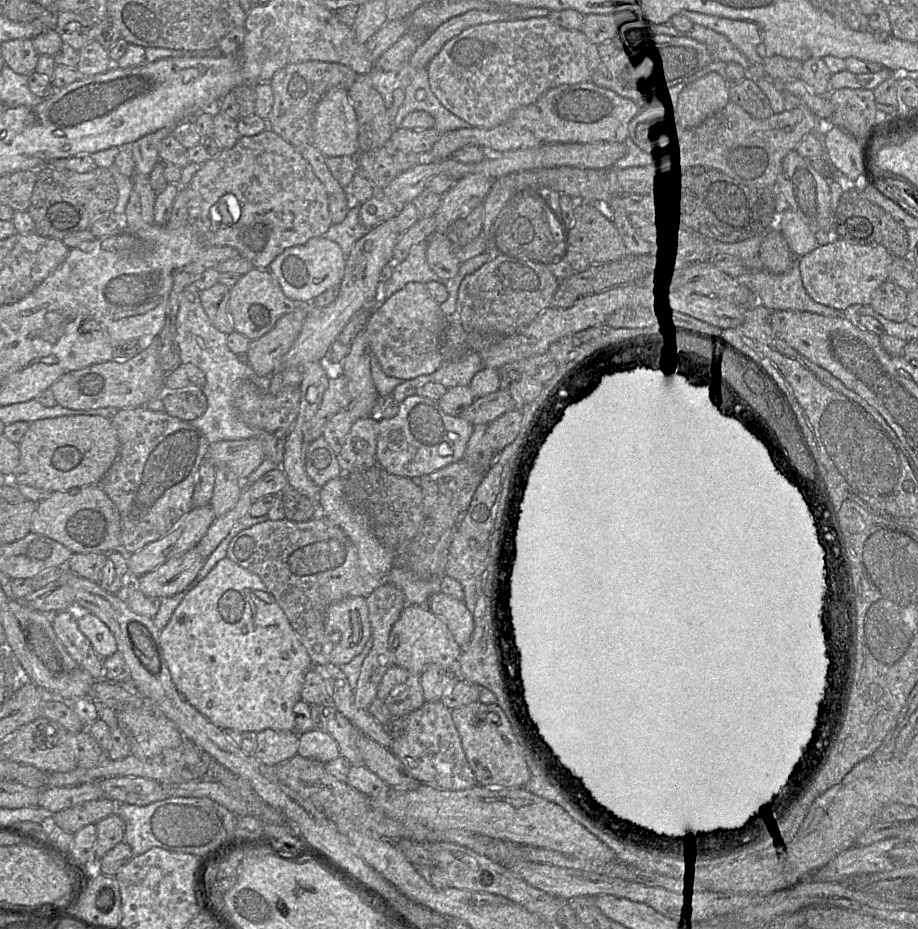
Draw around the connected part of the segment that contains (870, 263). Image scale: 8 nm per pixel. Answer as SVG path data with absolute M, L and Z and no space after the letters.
M837 238L826 245L817 245L808 254L799 257L803 285L817 302L843 312L861 305L869 305L873 292L888 280L888 266L894 261L883 246L852 244Z

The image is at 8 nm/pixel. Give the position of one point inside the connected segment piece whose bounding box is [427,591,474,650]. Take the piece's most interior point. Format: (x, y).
(454, 613)

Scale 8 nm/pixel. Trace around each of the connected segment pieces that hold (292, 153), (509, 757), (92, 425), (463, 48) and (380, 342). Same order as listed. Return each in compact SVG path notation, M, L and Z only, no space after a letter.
M270 128L253 136L241 136L237 143L230 149L223 149L216 156L205 161L201 168L194 174L191 181L185 188L187 195L188 222L198 233L199 239L205 248L215 246L230 246L235 248L241 257L249 260L254 268L268 269L271 262L285 249L304 244L309 239L324 235L332 225L329 212L329 195L313 172L312 166L296 150L296 148L284 140L280 135L273 132Z
M473 702L451 710L451 717L478 786L524 788L530 778L529 769L510 723L497 704Z
M69 415L30 423L18 447L19 463L9 482L50 492L70 491L100 482L118 455L119 439L108 418L99 415Z
M540 17L470 27L448 41L426 68L430 89L447 110L472 128L491 129L507 122L517 109L534 103L549 89L589 81L601 61L598 46L581 31L564 29L548 17Z
M409 282L379 303L370 313L364 331L371 352L384 373L402 380L416 378L437 370L443 363L440 351L447 318L426 284Z

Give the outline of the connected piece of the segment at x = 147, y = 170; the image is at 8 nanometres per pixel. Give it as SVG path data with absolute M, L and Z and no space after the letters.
M159 129L142 136L129 146L135 162L135 174L150 176L154 166L160 161L160 143L166 136L171 134L172 129Z

